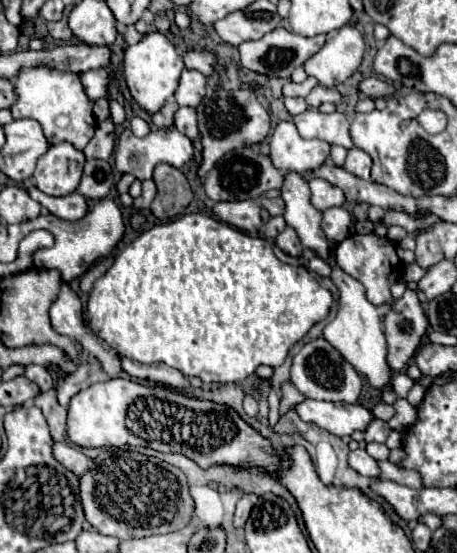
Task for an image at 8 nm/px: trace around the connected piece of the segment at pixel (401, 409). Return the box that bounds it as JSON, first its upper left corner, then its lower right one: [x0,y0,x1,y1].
[389,399,417,431]

